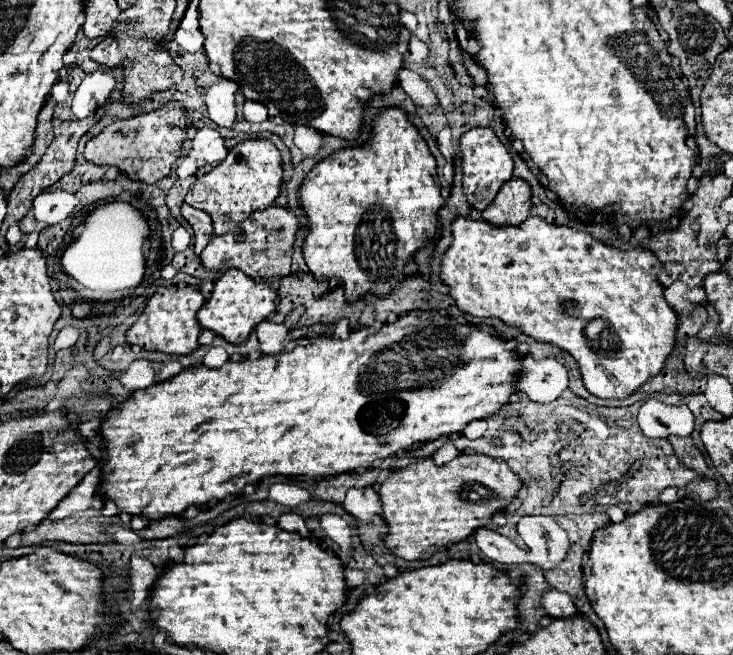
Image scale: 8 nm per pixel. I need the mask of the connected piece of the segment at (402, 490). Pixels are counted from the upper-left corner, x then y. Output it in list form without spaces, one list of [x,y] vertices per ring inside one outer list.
[[[460,454],[450,464],[436,466],[432,458],[412,462],[402,470],[394,470],[380,486],[378,494],[382,498],[382,516],[388,524],[388,534],[384,538],[388,550],[404,560],[424,560],[442,550],[448,544],[456,544],[476,532],[476,528],[488,526],[490,518],[504,512],[506,506],[518,496],[522,480],[508,468],[506,462],[498,462],[482,454]]]

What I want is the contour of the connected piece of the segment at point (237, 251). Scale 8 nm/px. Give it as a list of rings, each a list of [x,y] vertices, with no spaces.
[[[268,206],[264,210],[256,210],[248,220],[238,224],[236,230],[226,232],[222,236],[216,234],[212,236],[212,240],[200,254],[202,266],[206,270],[220,270],[220,272],[228,268],[238,268],[256,282],[264,282],[270,278],[280,280],[290,274],[292,248],[298,228],[302,228],[302,222],[288,208]]]

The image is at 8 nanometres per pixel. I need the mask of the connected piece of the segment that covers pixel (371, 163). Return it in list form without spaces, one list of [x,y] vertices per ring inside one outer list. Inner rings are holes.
[[[388,108],[376,118],[368,144],[338,150],[318,162],[300,188],[300,200],[310,220],[310,230],[302,246],[304,260],[316,280],[342,280],[348,304],[366,294],[384,298],[400,286],[404,266],[434,238],[438,230],[438,210],[444,206],[444,198],[436,186],[436,160],[426,140],[400,108]]]

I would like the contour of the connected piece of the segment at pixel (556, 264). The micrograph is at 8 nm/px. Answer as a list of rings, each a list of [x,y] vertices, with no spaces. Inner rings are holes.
[[[458,216],[452,224],[452,244],[442,258],[440,270],[442,282],[450,288],[450,296],[462,312],[478,318],[500,318],[538,342],[566,350],[578,362],[586,390],[598,398],[632,396],[648,378],[662,372],[676,346],[678,314],[666,302],[658,274],[660,264],[650,250],[634,248],[622,252],[594,240],[590,234],[570,226],[548,224],[538,216],[528,218],[520,228],[492,228],[484,220]],[[596,318],[606,320],[612,334],[588,338],[584,328]]]

